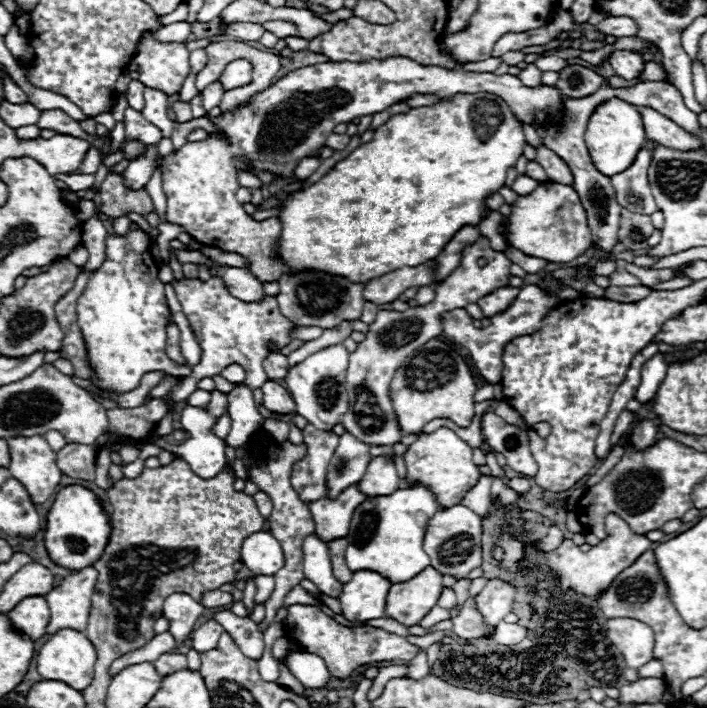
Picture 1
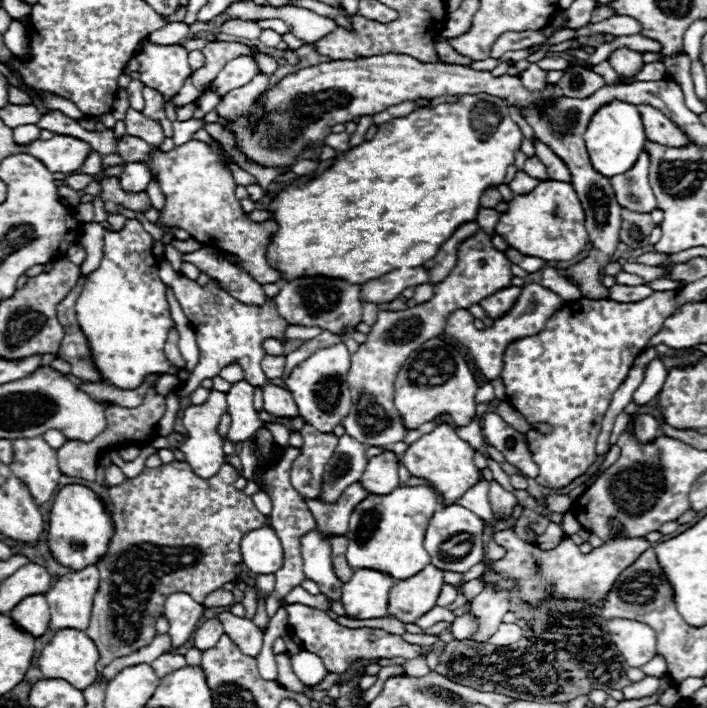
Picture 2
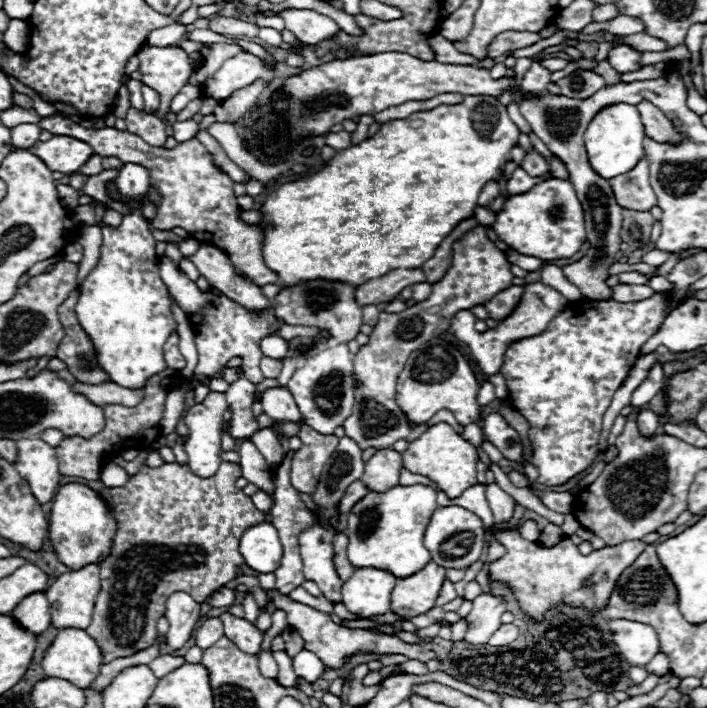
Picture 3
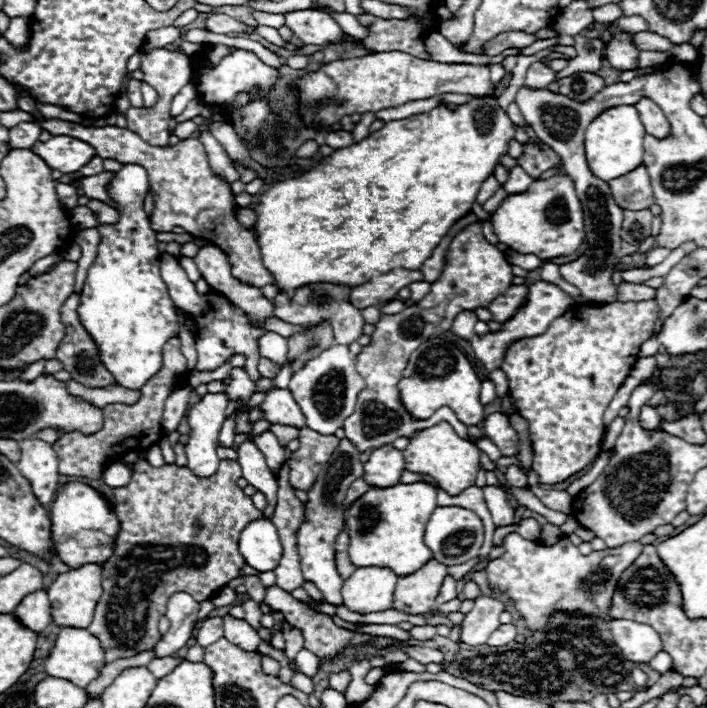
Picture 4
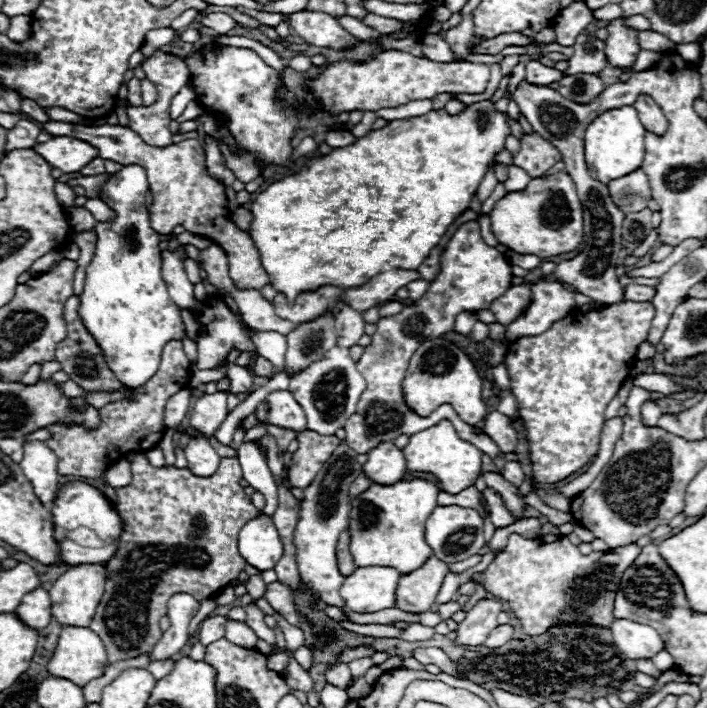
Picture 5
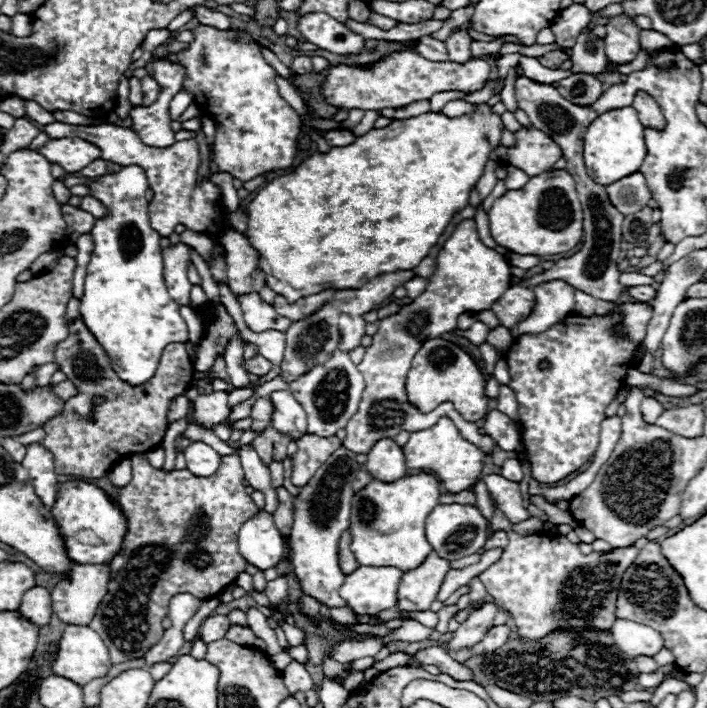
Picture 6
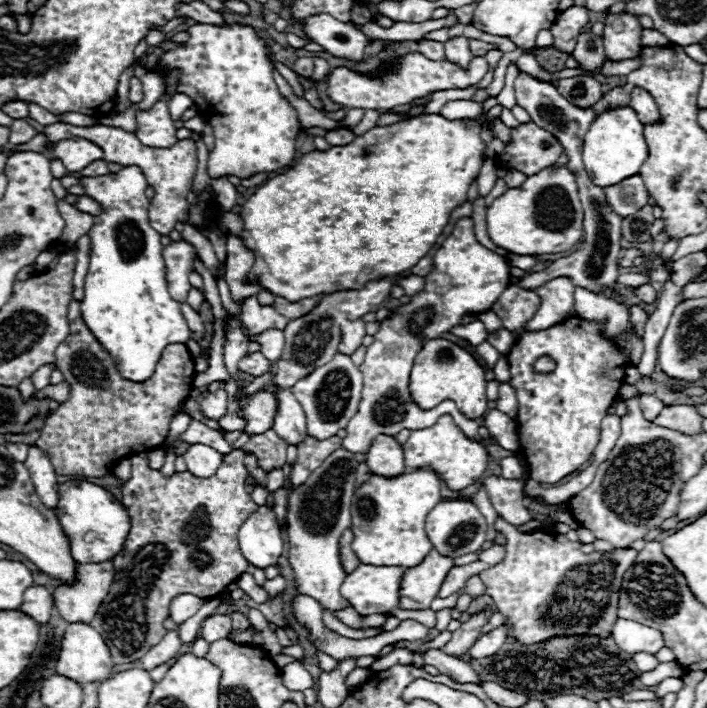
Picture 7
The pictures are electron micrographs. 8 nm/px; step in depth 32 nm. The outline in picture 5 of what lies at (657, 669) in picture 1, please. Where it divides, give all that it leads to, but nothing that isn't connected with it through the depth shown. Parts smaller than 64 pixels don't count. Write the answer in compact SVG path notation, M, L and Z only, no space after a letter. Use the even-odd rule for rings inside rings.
M660 650L652 660L654 660L654 664L656 664L658 670L668 670L668 668L672 668L672 654L666 652L666 650Z

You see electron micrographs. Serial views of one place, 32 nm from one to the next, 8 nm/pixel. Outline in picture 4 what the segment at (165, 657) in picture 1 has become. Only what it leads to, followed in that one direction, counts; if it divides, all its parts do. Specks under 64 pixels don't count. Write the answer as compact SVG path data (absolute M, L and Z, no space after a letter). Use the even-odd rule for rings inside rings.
M154 658L150 664L148 664L148 668L152 670L152 674L160 680L160 678L164 678L166 674L170 674L176 666L178 666L178 658Z

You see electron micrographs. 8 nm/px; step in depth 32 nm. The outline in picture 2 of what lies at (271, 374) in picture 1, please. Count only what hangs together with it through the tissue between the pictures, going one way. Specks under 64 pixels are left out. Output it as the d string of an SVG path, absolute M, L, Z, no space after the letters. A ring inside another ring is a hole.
M266 356L262 360L262 370L266 378L280 378L284 372L284 356Z

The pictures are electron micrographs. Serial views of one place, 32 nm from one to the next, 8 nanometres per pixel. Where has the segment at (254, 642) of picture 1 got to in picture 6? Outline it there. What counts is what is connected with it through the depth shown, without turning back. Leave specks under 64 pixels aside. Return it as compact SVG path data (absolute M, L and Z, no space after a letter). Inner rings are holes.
M230 626L230 630L226 632L226 638L234 644L240 644L240 646L254 646L254 632L250 628L242 628L242 626Z

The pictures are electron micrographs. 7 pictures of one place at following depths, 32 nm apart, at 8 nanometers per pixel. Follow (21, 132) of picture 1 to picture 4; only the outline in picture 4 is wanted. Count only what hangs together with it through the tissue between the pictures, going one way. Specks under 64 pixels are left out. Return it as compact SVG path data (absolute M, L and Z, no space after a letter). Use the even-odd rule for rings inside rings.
M22 122L10 128L8 134L8 148L32 148L38 142L42 128L36 122Z

